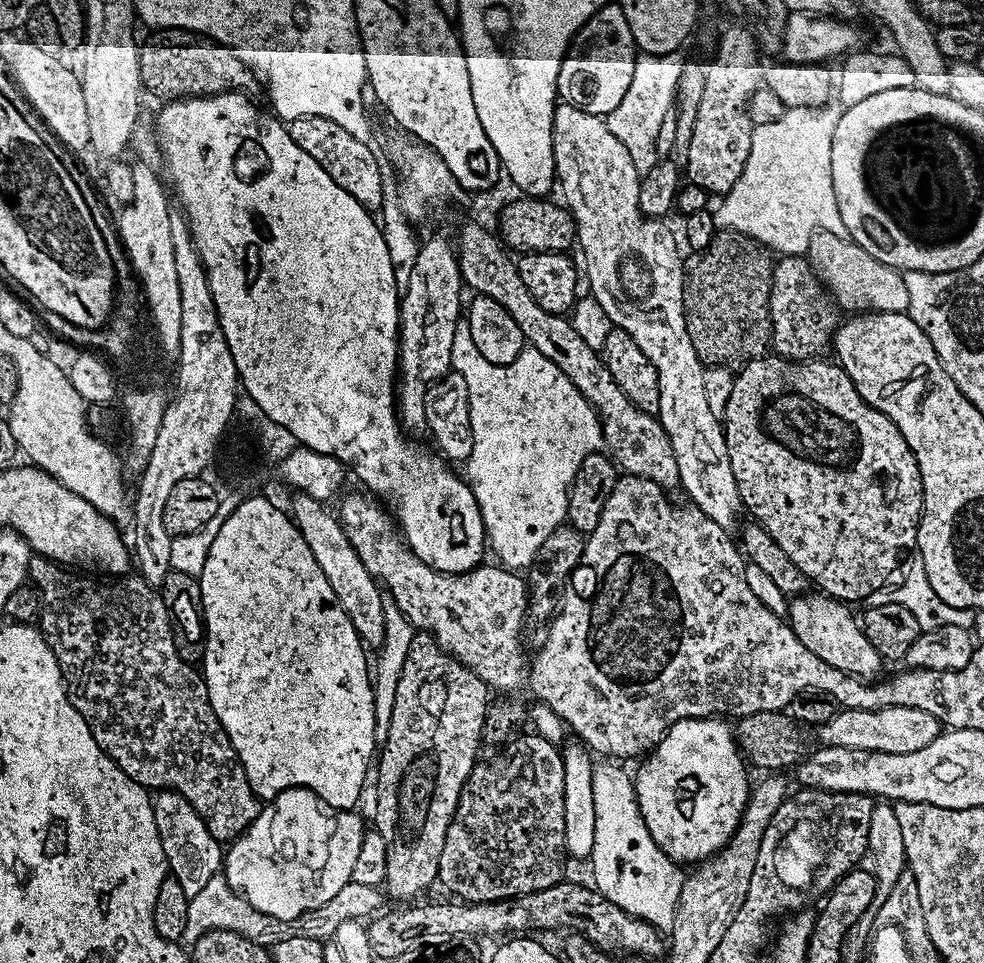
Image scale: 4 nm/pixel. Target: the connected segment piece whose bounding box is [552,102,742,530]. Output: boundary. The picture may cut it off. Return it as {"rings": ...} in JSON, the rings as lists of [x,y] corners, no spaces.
{"rings":[[[557,103],[552,137],[558,192],[560,188],[561,194],[564,195],[563,203],[572,213],[576,223],[576,244],[584,255],[582,272],[583,275],[584,272],[588,275],[587,291],[596,299],[598,306],[606,310],[612,326],[626,330],[626,334],[634,338],[638,350],[642,350],[646,358],[650,358],[658,374],[658,419],[670,438],[670,446],[674,446],[674,458],[678,458],[682,492],[692,499],[689,501],[695,508],[702,510],[702,514],[718,522],[718,526],[726,530],[732,530],[732,527],[735,529],[736,515],[742,512],[742,501],[738,494],[738,486],[734,482],[734,470],[730,470],[730,454],[726,450],[724,429],[717,416],[710,414],[710,402],[706,402],[706,386],[702,386],[706,365],[698,358],[694,342],[690,342],[690,334],[686,330],[685,257],[680,256],[681,245],[678,243],[677,233],[675,236],[664,225],[663,219],[644,215],[644,211],[638,206],[642,174],[636,169],[634,162],[630,162],[626,146],[622,146],[622,142],[618,142],[618,138],[610,134],[610,126],[605,117],[586,114],[586,110],[578,110],[578,106],[573,104]]]}

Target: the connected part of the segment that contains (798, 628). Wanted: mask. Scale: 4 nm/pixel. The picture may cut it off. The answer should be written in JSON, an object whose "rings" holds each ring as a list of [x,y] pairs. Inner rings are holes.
{"rings":[[[805,594],[791,597],[788,605],[787,623],[791,624],[798,642],[817,656],[826,666],[834,666],[834,670],[842,670],[851,676],[871,681],[879,677],[882,658],[874,646],[870,646],[870,638],[866,638],[861,621],[851,612],[849,605],[836,600],[827,594]]]}

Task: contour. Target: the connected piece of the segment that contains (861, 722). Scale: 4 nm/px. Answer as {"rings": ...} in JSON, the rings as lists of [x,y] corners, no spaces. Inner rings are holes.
{"rings":[[[890,706],[878,710],[845,708],[837,710],[830,722],[815,729],[823,747],[853,748],[886,754],[910,754],[914,750],[922,750],[922,746],[930,746],[930,742],[934,742],[934,738],[938,738],[941,731],[941,722],[934,718],[934,714],[926,714],[926,710],[910,706]]]}

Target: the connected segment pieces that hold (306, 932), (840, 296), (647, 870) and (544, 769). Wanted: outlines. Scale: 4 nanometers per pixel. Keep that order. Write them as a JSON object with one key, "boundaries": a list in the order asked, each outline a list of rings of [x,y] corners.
{"boundaries":[[[[218,874],[210,878],[210,882],[206,882],[203,890],[198,890],[198,894],[194,894],[189,899],[183,939],[195,942],[198,938],[202,938],[202,934],[221,928],[227,932],[239,932],[250,942],[265,946],[277,944],[278,941],[284,941],[286,938],[296,937],[314,938],[326,942],[335,937],[339,926],[347,920],[371,917],[377,911],[375,908],[380,904],[380,892],[379,887],[371,888],[349,882],[318,910],[307,911],[298,918],[286,920],[274,918],[270,914],[262,914],[262,910],[256,910],[254,906],[250,906],[250,902],[246,902],[244,896],[228,885],[228,879]]],[[[819,230],[811,233],[806,259],[816,271],[816,277],[824,283],[832,299],[845,313],[907,312],[910,293],[906,290],[904,273],[898,268],[886,266],[886,262],[878,262],[874,254],[866,254],[866,250],[862,250],[862,246],[848,236]]],[[[600,762],[592,773],[594,786],[594,846],[590,863],[594,887],[614,906],[626,910],[637,920],[647,922],[661,933],[671,933],[680,897],[682,872],[650,838],[646,822],[638,810],[636,786],[616,762]]],[[[539,734],[531,735],[517,735],[497,751],[500,753],[489,764],[484,764],[484,762],[475,764],[462,786],[460,797],[458,798],[458,806],[454,810],[452,821],[446,830],[446,842],[442,842],[442,854],[438,858],[439,883],[441,885],[444,883],[456,895],[453,897],[459,898],[461,901],[469,904],[489,904],[495,900],[508,900],[511,896],[534,894],[538,890],[546,890],[565,879],[566,810],[564,809],[564,758],[561,749],[559,747],[556,749],[557,745],[553,741]]]]}

